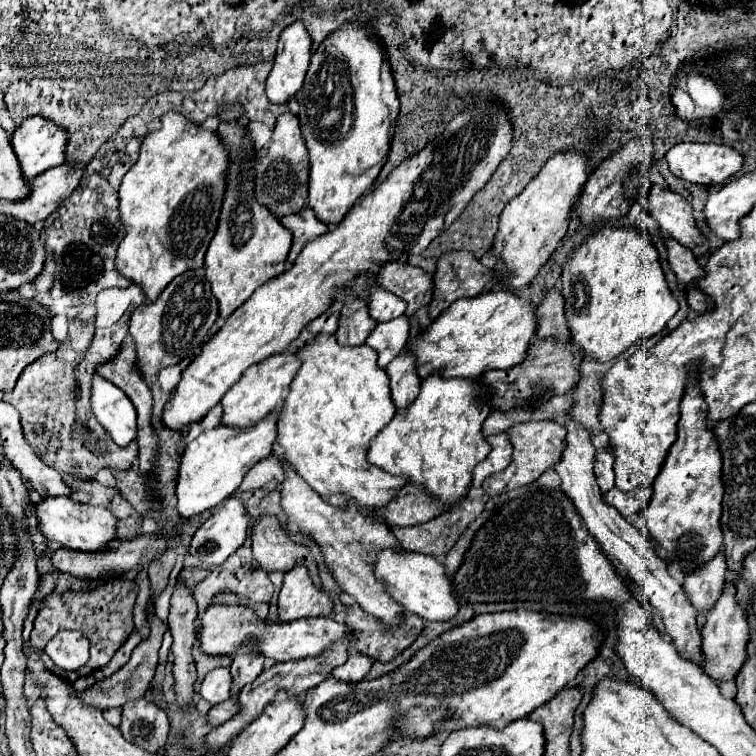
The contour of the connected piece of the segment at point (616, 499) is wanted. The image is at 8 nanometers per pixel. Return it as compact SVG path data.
M638 487L630 493L622 493L620 489L610 489L606 495L604 495L604 501L612 507L618 509L618 513L622 517L632 517L634 513L642 511L652 499L652 487Z

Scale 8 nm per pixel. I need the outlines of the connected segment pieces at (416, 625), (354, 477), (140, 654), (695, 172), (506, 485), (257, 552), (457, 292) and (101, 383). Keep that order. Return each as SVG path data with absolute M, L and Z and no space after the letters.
M342 593L340 599L342 599L342 603L348 607L346 625L348 625L348 631L350 631L350 633L354 635L354 639L356 639L356 649L358 649L358 653L368 655L368 657L372 657L374 661L380 661L380 663L388 663L388 661L392 661L394 657L398 657L404 649L408 649L408 647L416 641L416 637L420 635L420 631L426 627L426 621L420 619L418 615L412 615L412 613L406 613L406 615L404 615L406 621L404 621L402 627L390 627L390 625L382 623L380 619L376 619L374 615L364 613L362 607L360 607L350 595Z
M318 335L316 343L304 345L298 351L302 367L298 369L294 381L290 383L288 397L284 399L280 421L278 421L278 439L276 443L284 447L288 463L296 473L326 501L336 507L346 507L350 499L356 499L360 507L386 507L396 499L398 491L408 483L406 475L394 477L384 469L368 463L368 449L372 437L390 423L396 413L394 401L390 397L388 373L376 365L376 351L372 347L340 347L334 335Z
M150 599L150 605L148 605L148 621L150 621L150 637L146 641L142 641L130 661L120 669L116 671L114 675L110 675L108 679L104 681L98 681L94 685L94 689L90 691L84 691L80 693L80 699L88 699L88 703L92 703L94 707L100 707L100 709L108 709L108 707L122 707L124 703L128 703L128 699L136 699L136 697L142 697L148 687L150 687L150 681L154 679L154 671L156 671L156 665L158 665L158 649L162 645L162 637L168 629L168 625L164 621L160 621L154 613L154 599Z
M678 143L666 153L670 171L694 185L720 185L744 165L744 155L716 143Z
M548 421L548 423L522 423L520 427L512 427L512 431L508 431L508 435L514 445L512 463L504 471L494 473L488 479L484 479L482 489L488 495L500 495L500 493L512 491L516 487L524 487L524 485L534 483L546 469L554 467L560 461L562 451L566 449L566 427L560 425L558 421L556 423L552 423L552 421Z
M260 517L252 527L254 559L264 571L290 571L300 559L300 545L296 545L276 517Z
M444 253L434 273L434 299L428 307L430 319L436 319L456 299L480 295L490 281L494 281L494 271L486 269L472 253Z
M94 375L92 381L92 411L98 423L108 431L118 447L128 447L138 435L136 409L128 395L124 395L112 383Z

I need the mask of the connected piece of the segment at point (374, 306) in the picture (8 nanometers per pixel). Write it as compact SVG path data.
M370 285L370 315L374 321L390 321L404 313L406 303L392 295L390 291L384 291L380 285Z

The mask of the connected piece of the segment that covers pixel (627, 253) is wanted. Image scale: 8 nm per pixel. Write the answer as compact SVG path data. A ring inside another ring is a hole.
M602 227L590 235L562 265L562 295L566 299L566 319L572 331L574 343L584 351L592 351L598 361L610 361L634 345L638 339L652 337L664 331L666 323L678 311L678 301L672 297L666 275L660 269L658 251L652 237L644 229L636 227Z

